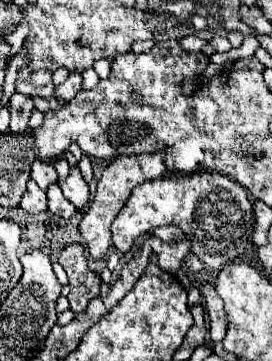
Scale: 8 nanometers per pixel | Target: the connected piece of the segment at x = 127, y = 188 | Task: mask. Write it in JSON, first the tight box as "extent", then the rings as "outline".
{"extent":[78,153,166,259],"outline":[[[150,153],[150,155],[124,155],[124,157],[116,157],[104,171],[102,171],[102,177],[98,181],[98,189],[96,189],[96,195],[94,195],[94,201],[90,203],[86,215],[82,217],[78,229],[80,229],[80,235],[82,239],[86,241],[88,249],[90,249],[90,255],[94,259],[104,259],[106,253],[108,253],[108,247],[110,247],[110,225],[112,221],[116,219],[116,215],[120,213],[120,209],[124,207],[126,199],[130,197],[132,189],[138,185],[138,183],[144,183],[148,179],[156,179],[156,177],[162,177],[166,173],[166,167],[164,167],[164,159],[160,153]]]}

